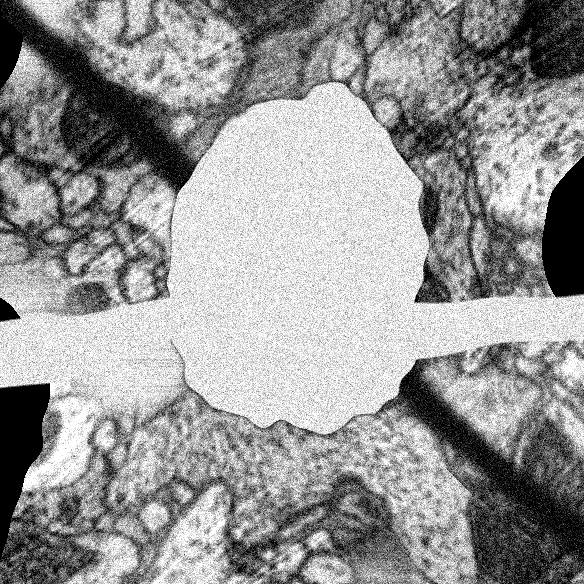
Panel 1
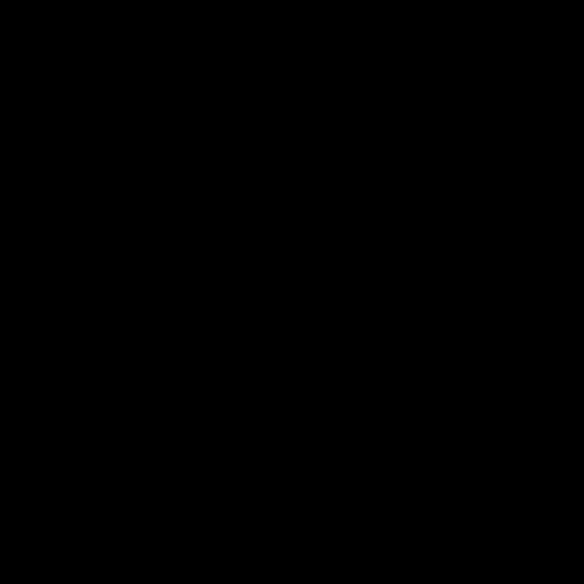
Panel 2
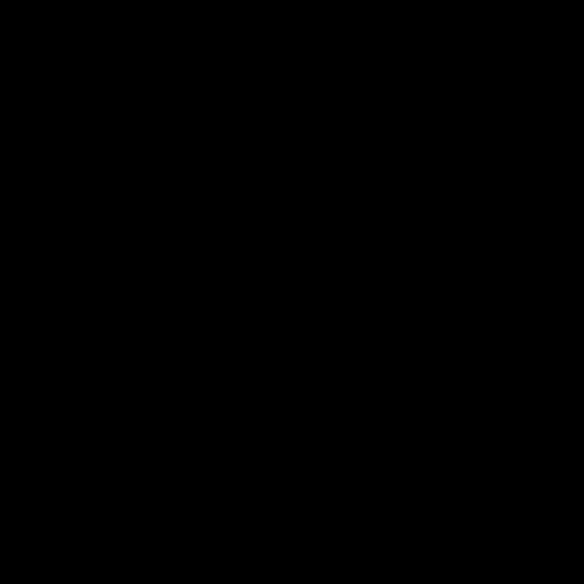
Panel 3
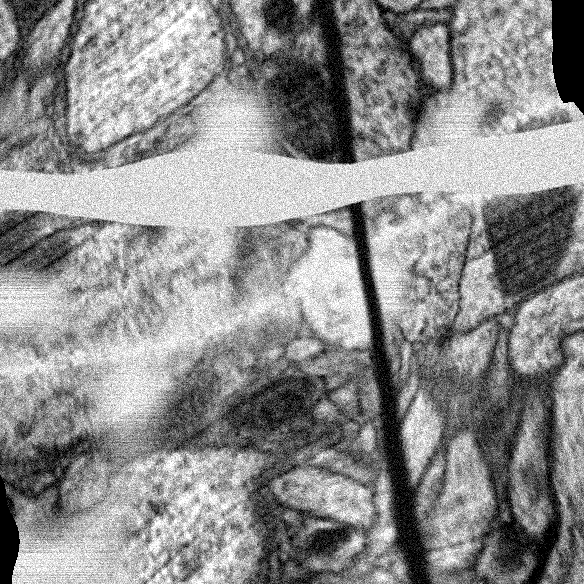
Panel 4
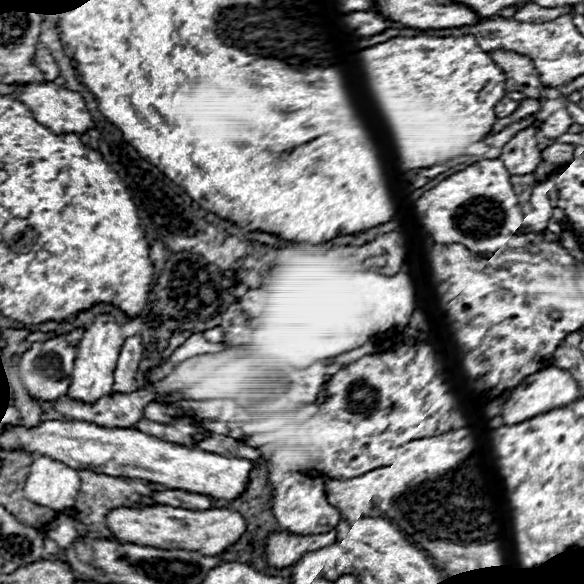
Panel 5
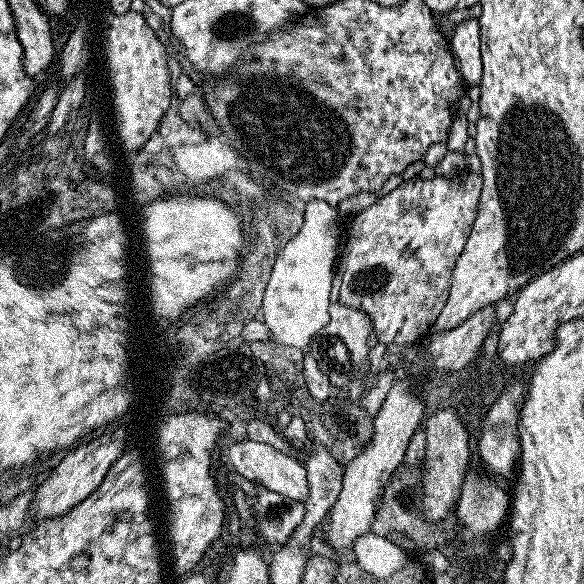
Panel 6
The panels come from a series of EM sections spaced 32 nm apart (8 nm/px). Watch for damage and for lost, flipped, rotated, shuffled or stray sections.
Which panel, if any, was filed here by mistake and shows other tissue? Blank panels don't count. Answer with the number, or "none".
1

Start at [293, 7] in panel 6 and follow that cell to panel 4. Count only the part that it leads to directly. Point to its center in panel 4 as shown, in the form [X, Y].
[269, 13]

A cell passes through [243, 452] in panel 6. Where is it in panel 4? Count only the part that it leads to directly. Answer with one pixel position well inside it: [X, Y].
[321, 493]

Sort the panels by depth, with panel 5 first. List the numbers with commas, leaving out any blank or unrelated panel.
5, 4, 6

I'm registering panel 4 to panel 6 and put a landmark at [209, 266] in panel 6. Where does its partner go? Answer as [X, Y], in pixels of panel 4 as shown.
[208, 285]

